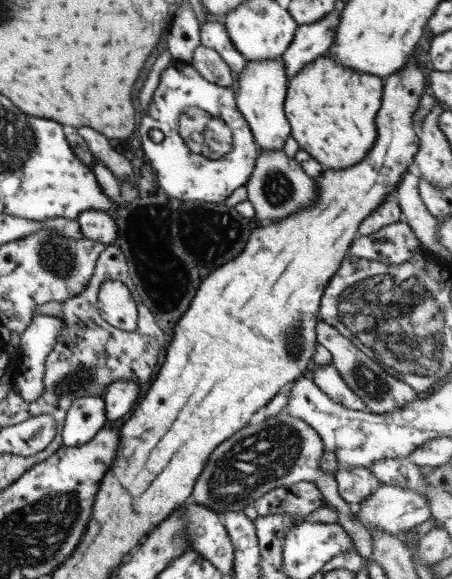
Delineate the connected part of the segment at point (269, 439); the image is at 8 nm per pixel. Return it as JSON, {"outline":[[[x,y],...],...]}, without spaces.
{"outline":[[[281,409],[278,414],[269,415],[260,422],[249,421],[230,439],[217,445],[196,478],[189,500],[211,509],[220,517],[225,511],[242,511],[273,488],[300,481],[314,483],[323,494],[325,503],[336,511],[336,523],[351,537],[355,551],[363,560],[371,561],[371,534],[353,515],[352,505],[339,497],[335,480],[319,468],[323,455],[324,448],[317,432],[305,421]]]}

